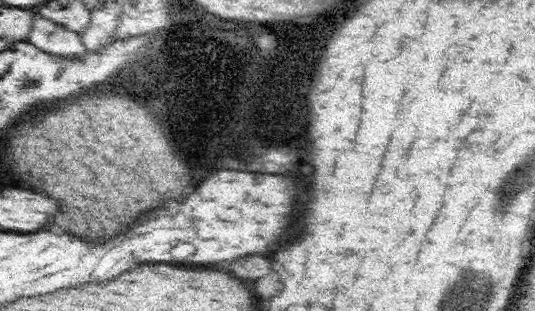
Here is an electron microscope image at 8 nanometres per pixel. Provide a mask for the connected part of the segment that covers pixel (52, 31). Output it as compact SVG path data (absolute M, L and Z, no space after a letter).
M36 16L34 28L30 32L30 41L37 50L51 54L56 58L67 58L82 62L89 52L82 42L81 35L68 32L49 20Z

